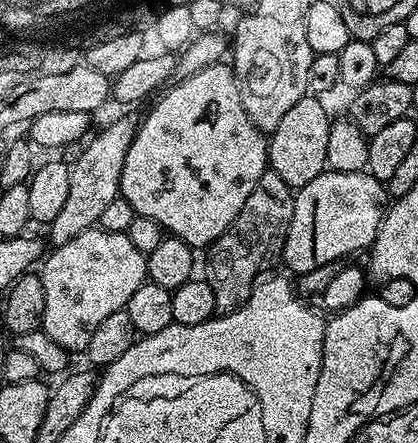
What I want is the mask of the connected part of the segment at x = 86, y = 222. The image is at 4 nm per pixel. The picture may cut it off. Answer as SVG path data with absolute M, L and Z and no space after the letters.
M121 115L114 123L107 124L97 136L94 134L80 148L82 151L78 153L77 160L72 160L69 168L71 186L67 193L67 201L47 227L50 244L60 245L71 241L71 237L79 237L79 233L92 231L100 224L105 207L111 205L111 201L118 199L121 194L123 161L127 157L127 149L131 149L131 141L138 126L138 116Z

